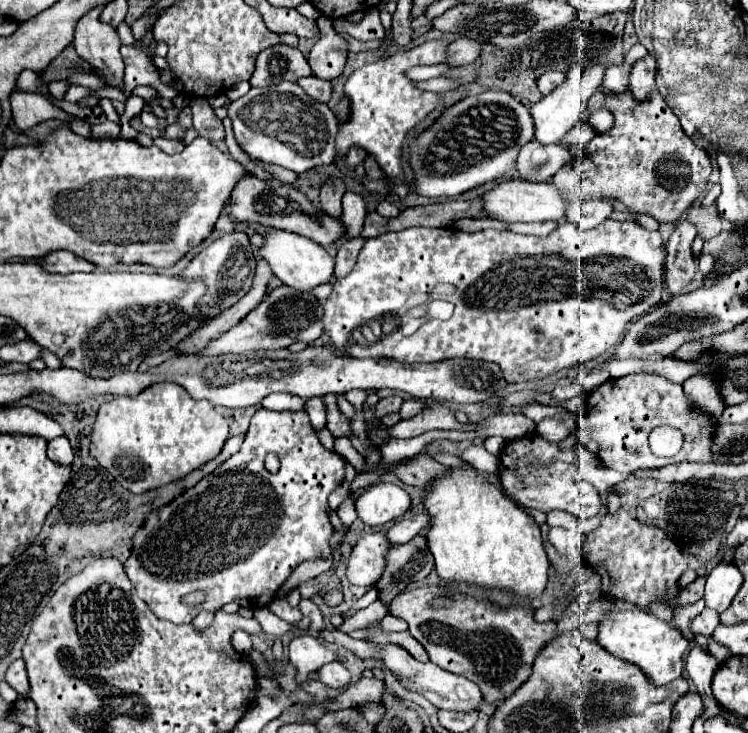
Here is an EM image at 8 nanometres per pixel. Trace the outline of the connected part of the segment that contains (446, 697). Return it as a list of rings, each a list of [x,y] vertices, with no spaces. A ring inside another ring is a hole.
[[[323,631],[321,635],[323,635],[325,641],[349,649],[359,659],[375,659],[375,661],[381,661],[385,665],[385,669],[391,671],[397,677],[397,681],[401,683],[401,687],[405,687],[409,691],[421,693],[423,697],[427,697],[439,709],[451,709],[451,711],[479,709],[481,691],[479,691],[479,687],[473,681],[469,681],[469,679],[465,679],[461,675],[453,675],[449,671],[443,671],[437,665],[427,665],[427,663],[417,661],[401,645],[393,645],[393,643],[391,645],[381,645],[381,643],[373,643],[373,641],[367,641],[367,639],[351,639],[349,635],[343,635],[343,631]]]

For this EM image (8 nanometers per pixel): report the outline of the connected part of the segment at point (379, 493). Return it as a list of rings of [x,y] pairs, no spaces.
[[[393,483],[371,485],[355,503],[359,519],[371,527],[385,525],[405,515],[409,507],[411,507],[411,497],[403,487]]]

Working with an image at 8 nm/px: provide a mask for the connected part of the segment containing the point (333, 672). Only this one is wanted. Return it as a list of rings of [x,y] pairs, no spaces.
[[[338,661],[322,666],[317,674],[318,679],[323,681],[325,685],[329,685],[329,687],[341,687],[341,685],[345,685],[345,683],[349,681],[349,677],[351,677],[346,667]]]

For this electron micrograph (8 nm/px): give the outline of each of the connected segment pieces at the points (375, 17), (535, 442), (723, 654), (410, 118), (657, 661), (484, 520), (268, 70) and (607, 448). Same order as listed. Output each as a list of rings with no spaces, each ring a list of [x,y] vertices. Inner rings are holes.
[[[371,9],[369,13],[365,13],[365,17],[359,23],[335,19],[333,27],[337,33],[347,33],[359,41],[369,41],[369,39],[381,41],[381,37],[385,37],[385,29],[383,29],[381,19],[379,19],[379,9]]]
[[[529,433],[527,437],[503,447],[499,467],[501,483],[509,491],[509,495],[525,507],[533,507],[543,513],[551,509],[561,509],[577,519],[597,517],[603,511],[603,501],[593,485],[579,479],[576,449],[577,447],[574,450],[561,451],[557,449],[557,443],[549,443],[537,433]]]
[[[709,636],[708,640],[709,653],[713,655],[718,661],[723,661],[723,659],[727,659],[727,657],[732,655],[726,646],[716,642],[712,636]]]
[[[433,39],[425,41],[409,51],[399,51],[397,55],[389,59],[379,59],[375,63],[363,65],[361,69],[353,71],[353,75],[345,83],[345,97],[349,99],[349,119],[339,125],[337,137],[335,137],[335,161],[339,163],[343,155],[351,147],[365,149],[383,169],[383,173],[391,179],[403,177],[401,167],[401,147],[409,131],[413,131],[425,117],[435,111],[443,97],[439,93],[421,91],[415,81],[407,77],[407,71],[415,65],[437,65],[447,63],[447,47],[449,41],[445,39]]]
[[[613,609],[611,613],[605,613],[603,619],[599,621],[597,641],[603,649],[613,653],[615,657],[621,657],[641,667],[645,675],[651,677],[651,681],[657,685],[669,683],[671,679],[683,675],[683,655],[689,649],[689,641],[681,635],[679,629],[655,617],[653,613],[641,609],[629,609],[629,611]]]
[[[457,469],[457,477],[445,477],[437,489],[429,489],[423,503],[433,517],[427,541],[443,583],[501,589],[521,599],[543,593],[549,581],[549,559],[543,551],[539,525],[495,485],[473,471]]]
[[[273,45],[259,53],[257,69],[249,83],[253,87],[267,87],[281,81],[297,81],[307,75],[311,75],[311,67],[297,47]]]
[[[627,375],[619,379],[611,379],[597,389],[593,389],[581,411],[577,415],[577,429],[579,429],[579,443],[585,445],[591,453],[595,453],[609,469],[621,473],[633,473],[637,469],[647,467],[663,467],[667,463],[713,463],[713,439],[717,435],[717,421],[697,409],[685,395],[683,387],[671,383],[663,377],[649,377],[649,375]],[[659,425],[677,427],[683,437],[683,449],[671,457],[661,459],[655,457],[649,449],[647,437]]]

